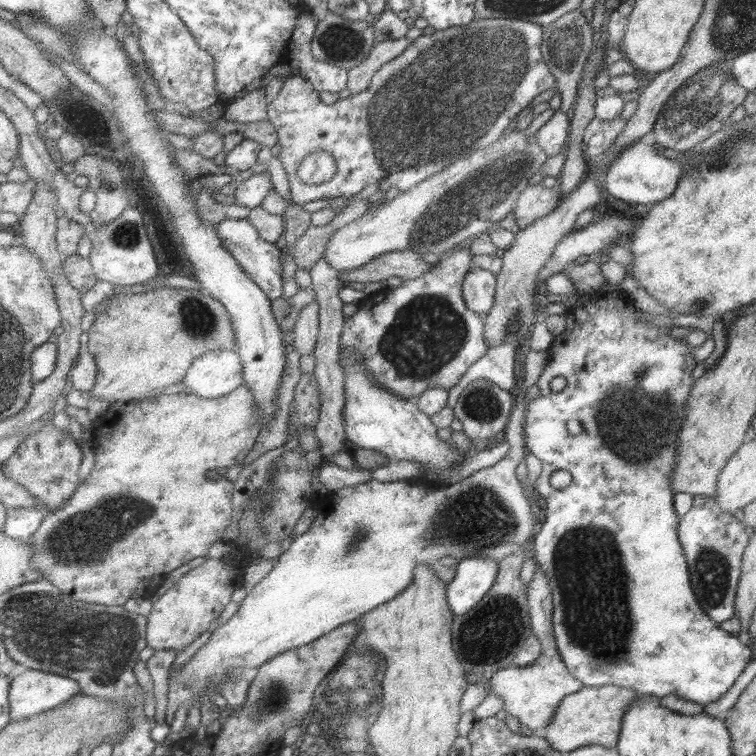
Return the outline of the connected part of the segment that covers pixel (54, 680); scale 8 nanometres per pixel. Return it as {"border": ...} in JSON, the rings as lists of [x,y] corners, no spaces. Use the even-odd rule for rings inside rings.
{"border":[[[27,669],[11,680],[12,721],[50,711],[82,692],[79,681],[42,670]]]}

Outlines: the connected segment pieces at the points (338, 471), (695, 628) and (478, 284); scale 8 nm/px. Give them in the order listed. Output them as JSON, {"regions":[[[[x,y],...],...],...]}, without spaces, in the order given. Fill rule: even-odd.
{"regions":[[[[324,459],[317,470],[315,483],[323,484],[328,492],[332,493],[347,486],[357,486],[357,484],[369,482],[373,478],[372,470],[358,467],[347,470]]],[[[605,292],[578,293],[578,304],[565,310],[565,328],[561,334],[552,337],[552,344],[547,348],[548,364],[544,368],[535,384],[539,388],[539,395],[534,400],[528,401],[526,407],[524,432],[525,450],[531,452],[539,459],[541,471],[533,482],[533,491],[545,501],[545,520],[543,525],[532,538],[530,547],[534,550],[536,564],[541,566],[543,574],[549,580],[549,588],[552,594],[551,622],[553,637],[561,660],[571,676],[581,682],[583,687],[600,687],[606,684],[629,688],[639,695],[652,694],[662,697],[669,694],[679,696],[683,700],[691,700],[695,704],[707,704],[721,698],[749,660],[751,660],[751,648],[741,644],[736,636],[723,631],[719,625],[709,619],[709,616],[701,610],[689,581],[689,569],[687,561],[677,538],[678,517],[673,509],[674,492],[671,490],[671,475],[675,467],[675,451],[677,432],[681,425],[681,419],[685,417],[684,403],[694,384],[691,379],[691,371],[696,365],[693,356],[689,352],[687,344],[683,340],[671,338],[668,334],[670,327],[657,326],[655,322],[640,321],[641,314],[636,314],[638,308],[634,302],[623,294],[617,294],[617,298],[608,296]],[[555,377],[563,377],[567,385],[561,392],[551,392],[549,384]],[[577,419],[581,425],[581,432],[572,436],[567,431],[566,421]],[[555,470],[567,470],[571,474],[569,486],[563,490],[549,485],[549,474]]],[[[471,266],[469,274],[465,277],[464,295],[469,310],[477,315],[488,314],[495,302],[496,276],[489,269]]]]}

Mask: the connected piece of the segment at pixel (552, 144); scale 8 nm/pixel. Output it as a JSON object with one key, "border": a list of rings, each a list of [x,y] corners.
{"border":[[[555,110],[552,116],[533,134],[533,139],[537,145],[548,156],[553,156],[562,152],[567,142],[567,132],[569,130],[569,115]]]}

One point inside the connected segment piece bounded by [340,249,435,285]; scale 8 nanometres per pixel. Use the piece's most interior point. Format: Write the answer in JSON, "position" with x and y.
{"position":[408,264]}

